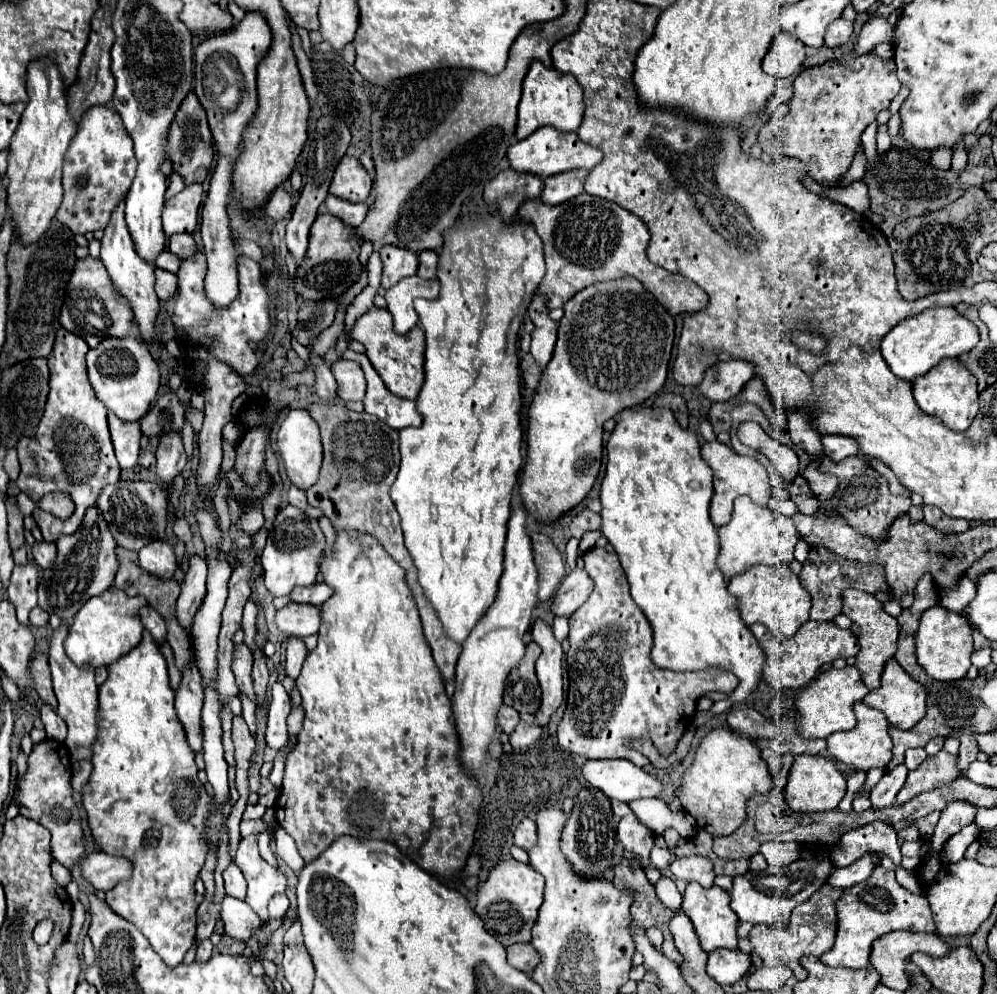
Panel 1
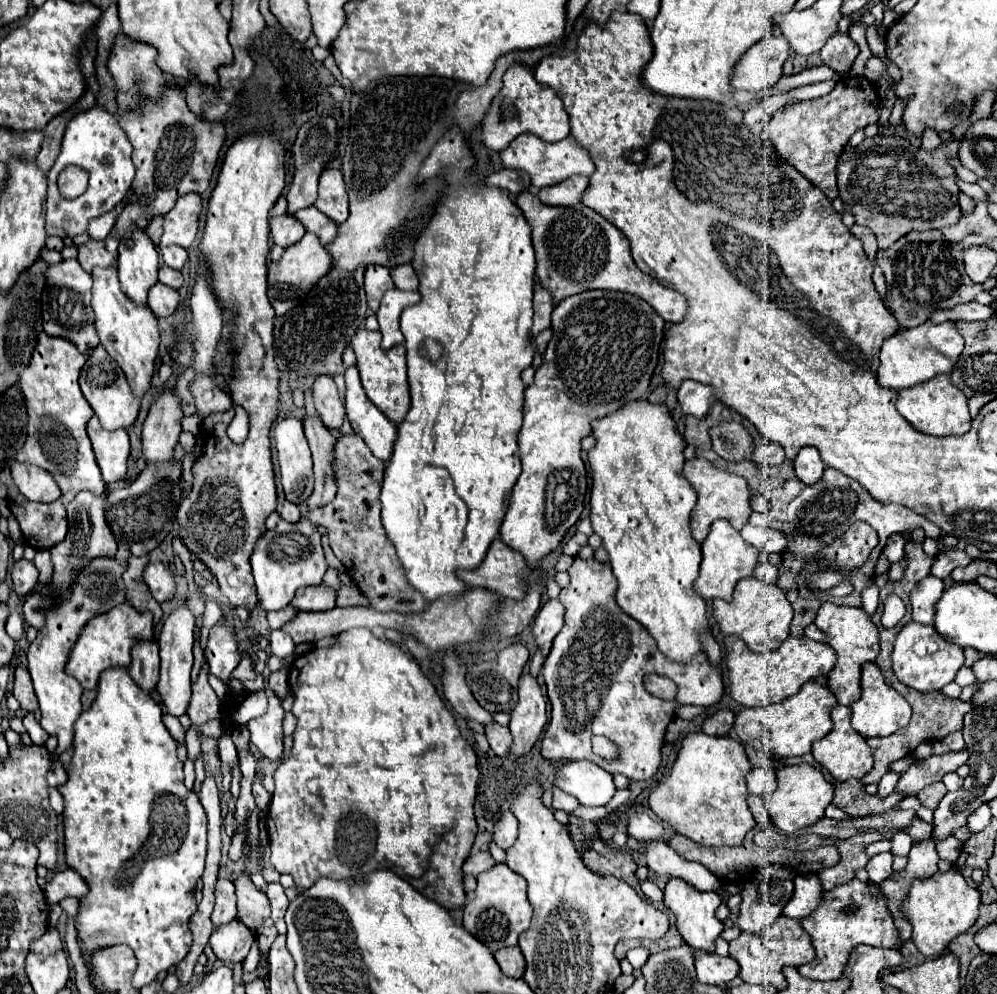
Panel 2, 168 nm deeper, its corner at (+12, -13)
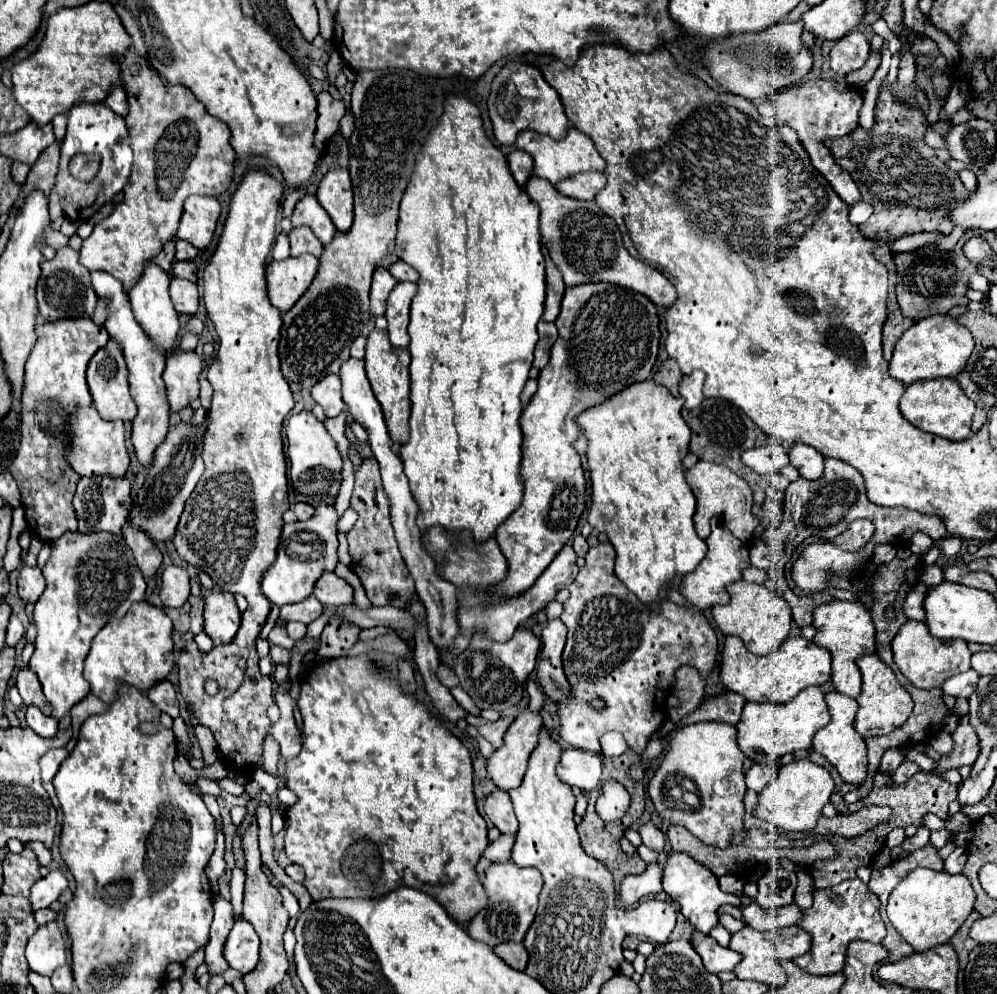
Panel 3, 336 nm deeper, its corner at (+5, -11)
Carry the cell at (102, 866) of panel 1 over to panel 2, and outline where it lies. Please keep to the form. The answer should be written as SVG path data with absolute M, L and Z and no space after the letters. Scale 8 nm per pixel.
M71 868L57 872L51 882L47 882L43 894L47 898L49 904L59 904L63 898L67 896L75 896L75 898L83 898L89 892L87 882Z

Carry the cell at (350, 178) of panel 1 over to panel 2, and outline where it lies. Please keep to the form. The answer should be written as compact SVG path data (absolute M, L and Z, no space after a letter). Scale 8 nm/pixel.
M325 168L319 180L319 198L315 200L315 208L319 208L325 216L335 220L337 224L345 222L349 216L349 200L347 188L343 182L343 174L337 168Z

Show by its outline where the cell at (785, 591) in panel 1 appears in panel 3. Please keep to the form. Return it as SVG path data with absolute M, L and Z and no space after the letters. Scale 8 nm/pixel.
M744 580L732 582L730 586L726 586L726 590L730 594L730 602L726 606L712 608L712 616L724 634L742 638L746 648L750 652L754 652L756 656L770 654L788 638L792 612L784 598L770 592L764 584L752 584L752 582L744 582Z

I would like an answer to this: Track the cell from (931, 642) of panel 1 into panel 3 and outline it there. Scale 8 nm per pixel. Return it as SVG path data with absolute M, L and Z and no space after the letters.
M908 620L898 634L892 640L892 652L894 652L894 662L898 664L900 672L916 686L916 688L940 688L944 680L948 680L954 674L970 670L970 656L972 652L968 650L966 642L956 638L956 640L936 640L930 636L928 626L924 622Z

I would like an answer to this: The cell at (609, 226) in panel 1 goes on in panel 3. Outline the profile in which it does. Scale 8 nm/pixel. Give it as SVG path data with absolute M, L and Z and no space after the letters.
M538 176L530 178L530 182L526 184L526 192L540 206L542 242L548 248L554 264L562 272L566 286L576 286L584 282L612 282L648 296L654 304L662 308L670 306L676 300L674 286L658 270L628 254L616 222L608 214L604 214L596 206L596 202L566 198L558 194L558 190L550 182Z

